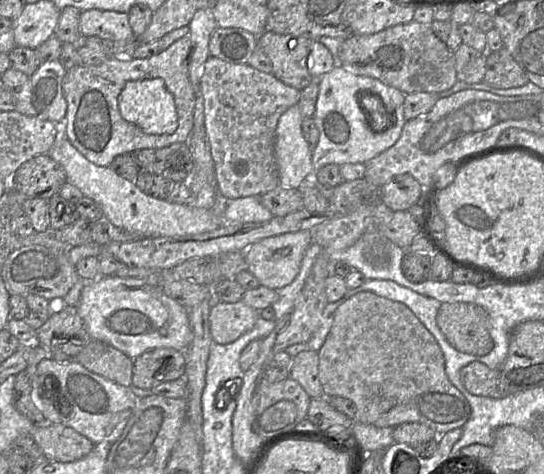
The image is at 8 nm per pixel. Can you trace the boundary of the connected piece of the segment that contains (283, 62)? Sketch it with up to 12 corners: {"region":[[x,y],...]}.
{"region":[[270,30],[257,38],[272,74],[298,90],[313,81],[311,39]]}

